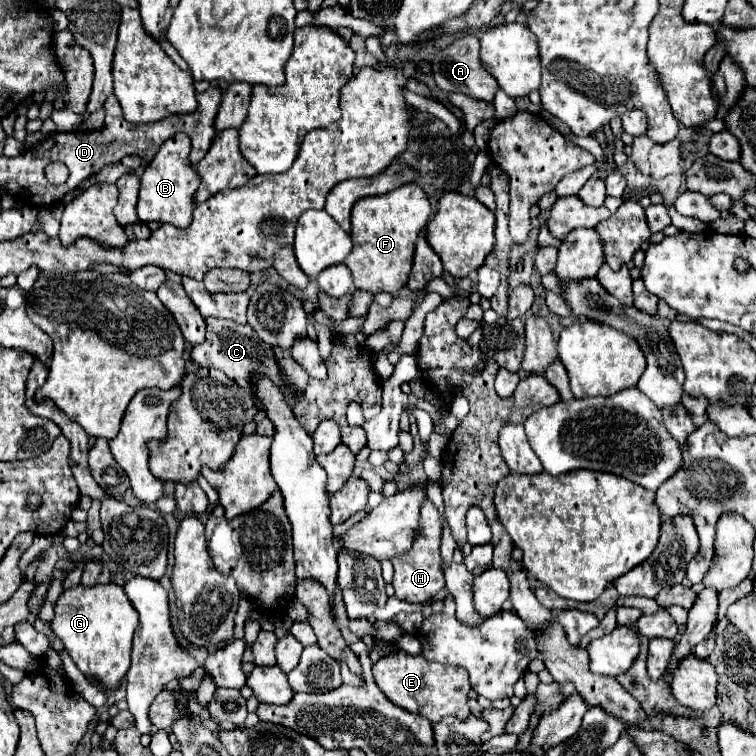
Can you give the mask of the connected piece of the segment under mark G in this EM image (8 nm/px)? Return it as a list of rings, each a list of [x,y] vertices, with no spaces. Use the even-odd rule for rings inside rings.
[[[75,584],[67,588],[57,604],[51,620],[53,632],[65,644],[65,650],[85,676],[97,676],[105,688],[117,688],[131,664],[131,642],[137,628],[137,610],[131,608],[125,590],[115,584]]]

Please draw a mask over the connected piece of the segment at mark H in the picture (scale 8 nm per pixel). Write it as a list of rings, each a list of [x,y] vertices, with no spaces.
[[[425,500],[425,508],[421,510],[421,534],[413,542],[413,548],[405,554],[399,554],[391,558],[395,574],[393,574],[393,588],[395,596],[405,602],[427,602],[431,600],[443,586],[445,586],[445,576],[441,570],[441,558],[439,558],[439,546],[441,546],[441,518],[431,504],[431,500]]]

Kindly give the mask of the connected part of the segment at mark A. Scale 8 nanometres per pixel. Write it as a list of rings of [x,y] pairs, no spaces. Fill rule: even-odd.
[[[463,36],[455,40],[451,46],[439,50],[433,58],[433,76],[439,88],[445,92],[461,92],[471,98],[479,98],[485,102],[493,102],[495,92],[499,90],[497,80],[481,66],[479,60],[479,40],[475,36]]]

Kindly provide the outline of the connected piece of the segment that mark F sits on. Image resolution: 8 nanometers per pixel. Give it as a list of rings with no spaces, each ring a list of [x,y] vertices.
[[[405,184],[393,192],[381,196],[367,196],[355,202],[351,210],[351,238],[353,250],[345,258],[345,266],[353,274],[357,290],[371,294],[387,292],[397,294],[407,286],[413,266],[413,252],[419,230],[431,218],[431,204],[427,194],[417,184]]]

